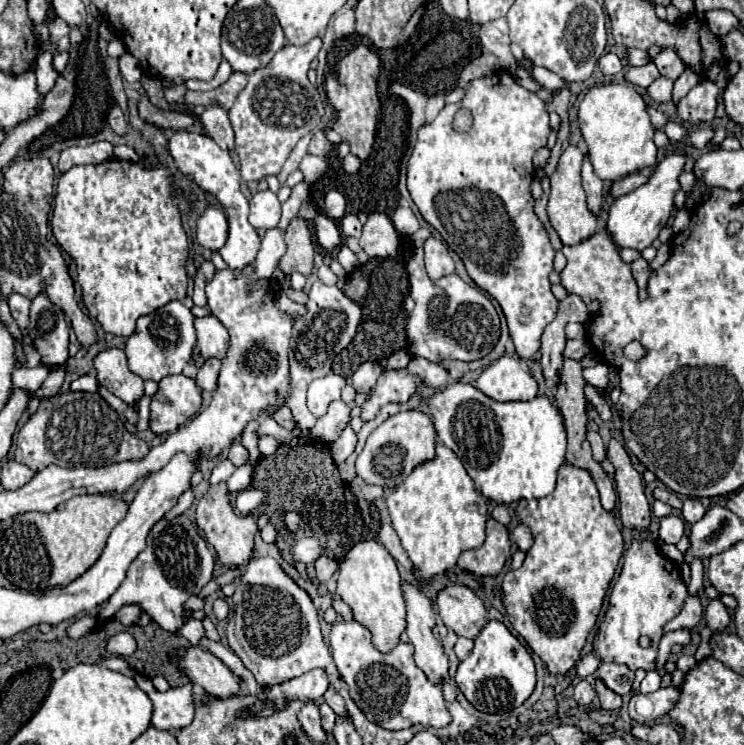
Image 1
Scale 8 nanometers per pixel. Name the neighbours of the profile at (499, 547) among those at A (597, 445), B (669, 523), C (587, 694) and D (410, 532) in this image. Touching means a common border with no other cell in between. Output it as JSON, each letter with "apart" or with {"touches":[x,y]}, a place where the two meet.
{"A":"apart","B":"apart","C":"apart","D":{"touches":[475,548]}}

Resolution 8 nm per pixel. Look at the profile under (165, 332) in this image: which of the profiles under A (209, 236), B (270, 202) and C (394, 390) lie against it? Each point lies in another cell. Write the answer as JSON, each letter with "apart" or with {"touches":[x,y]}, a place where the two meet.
{"A":"apart","B":"apart","C":"apart"}

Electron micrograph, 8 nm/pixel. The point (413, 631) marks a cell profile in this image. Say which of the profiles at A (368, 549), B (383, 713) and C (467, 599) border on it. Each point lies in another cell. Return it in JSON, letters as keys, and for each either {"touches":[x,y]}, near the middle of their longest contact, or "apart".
{"A":{"touches":[405,609]},"B":{"touches":[418,666]},"C":{"touches":[435,612]}}

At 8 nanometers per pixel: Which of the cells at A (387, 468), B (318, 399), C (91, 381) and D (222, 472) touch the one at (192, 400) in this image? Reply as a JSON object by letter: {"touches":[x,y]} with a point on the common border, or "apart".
{"A":"apart","B":"apart","C":"apart","D":"apart"}

